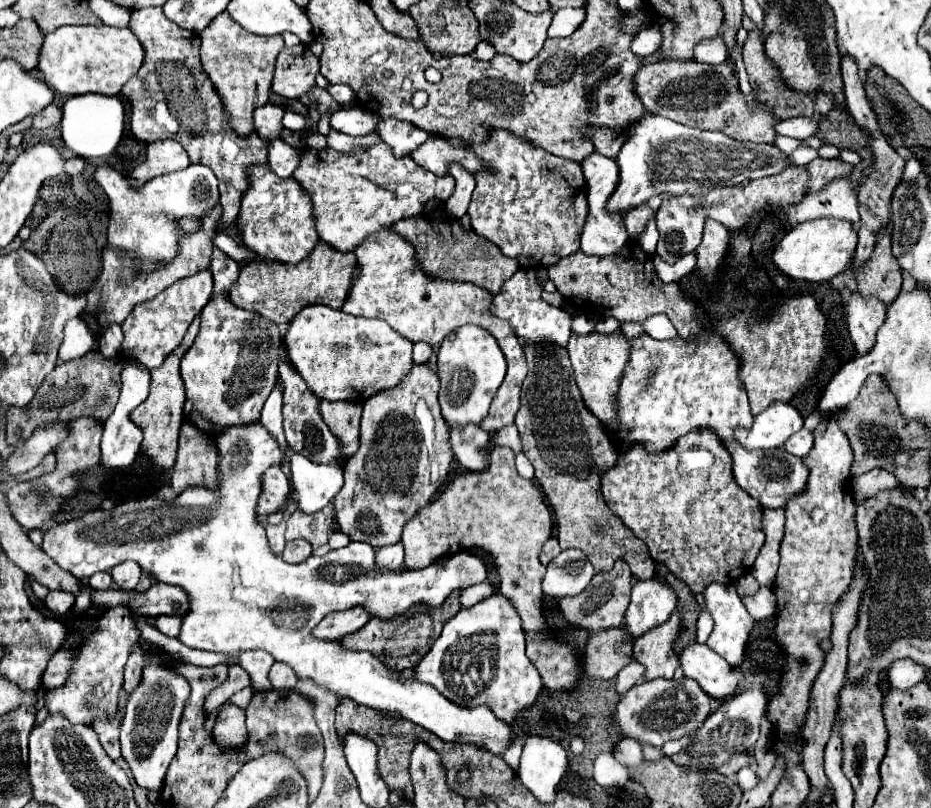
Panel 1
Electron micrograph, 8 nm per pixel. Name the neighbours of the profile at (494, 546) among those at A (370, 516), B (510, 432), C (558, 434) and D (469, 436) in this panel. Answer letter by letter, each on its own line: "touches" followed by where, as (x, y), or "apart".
A: touches (419, 509)
B: touches (506, 446)
C: touches (549, 508)
D: touches (484, 468)

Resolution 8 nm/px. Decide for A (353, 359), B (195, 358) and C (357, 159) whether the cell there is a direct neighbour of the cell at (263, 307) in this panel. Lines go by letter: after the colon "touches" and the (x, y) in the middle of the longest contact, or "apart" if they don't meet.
A: touches (308, 306)
B: touches (249, 310)
C: touches (335, 248)

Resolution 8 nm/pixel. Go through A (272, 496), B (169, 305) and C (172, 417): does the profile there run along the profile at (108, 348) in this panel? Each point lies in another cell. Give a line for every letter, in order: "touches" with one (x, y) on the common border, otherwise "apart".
A: apart
B: touches (122, 338)
C: apart

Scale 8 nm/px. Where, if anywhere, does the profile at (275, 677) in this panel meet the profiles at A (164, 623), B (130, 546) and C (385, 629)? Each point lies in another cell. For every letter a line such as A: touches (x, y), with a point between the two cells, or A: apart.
A: apart
B: touches (290, 667)
C: apart

